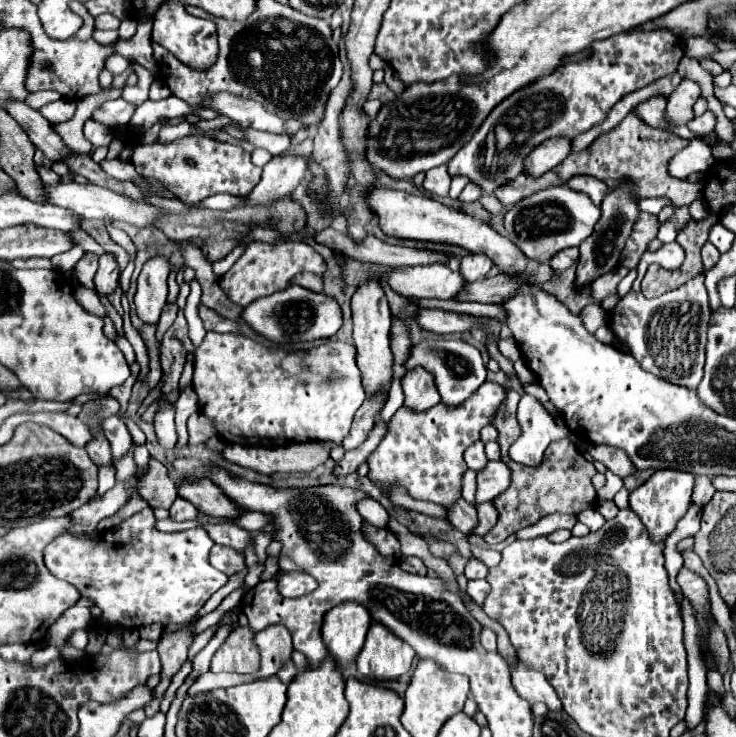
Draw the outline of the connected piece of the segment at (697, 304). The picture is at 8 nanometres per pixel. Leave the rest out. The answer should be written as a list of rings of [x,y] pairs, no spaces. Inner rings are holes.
[[[678,242],[664,244],[656,252],[644,252],[638,264],[638,278],[634,280],[632,290],[620,298],[614,310],[608,312],[610,328],[614,336],[624,342],[632,356],[640,362],[640,366],[672,384],[680,384],[686,388],[696,388],[702,380],[704,368],[704,352],[706,352],[706,330],[710,320],[708,294],[704,288],[704,274],[696,276],[696,282],[686,282],[680,288],[662,294],[660,298],[646,300],[640,292],[640,282],[650,264],[660,264],[662,268],[676,270],[684,262],[684,250]]]

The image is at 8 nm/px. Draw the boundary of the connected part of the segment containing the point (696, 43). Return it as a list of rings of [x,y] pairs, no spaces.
[[[688,38],[684,40],[684,54],[690,58],[704,58],[708,54],[718,52],[718,46],[714,42],[710,42],[708,38]]]

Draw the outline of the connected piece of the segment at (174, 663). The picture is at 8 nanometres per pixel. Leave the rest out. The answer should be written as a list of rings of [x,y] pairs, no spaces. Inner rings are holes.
[[[192,626],[178,630],[174,634],[170,634],[170,632],[162,634],[160,644],[158,644],[158,654],[160,654],[160,662],[162,662],[160,684],[156,686],[156,700],[152,700],[152,704],[148,704],[148,708],[146,708],[146,716],[154,716],[156,712],[160,712],[160,702],[164,698],[164,692],[170,686],[172,676],[186,662],[186,654],[188,654],[192,640],[194,640],[192,638]]]

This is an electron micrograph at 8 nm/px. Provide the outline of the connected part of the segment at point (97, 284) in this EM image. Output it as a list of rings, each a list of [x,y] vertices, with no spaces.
[[[110,254],[102,256],[98,272],[94,276],[94,290],[100,296],[110,296],[118,286],[118,274],[120,274],[120,268],[118,268],[116,258]]]

